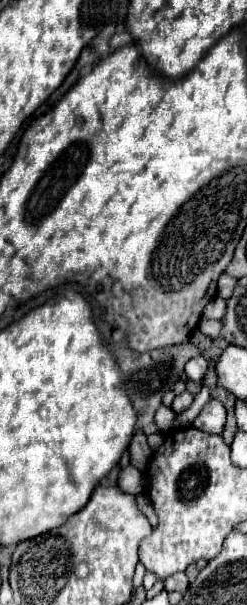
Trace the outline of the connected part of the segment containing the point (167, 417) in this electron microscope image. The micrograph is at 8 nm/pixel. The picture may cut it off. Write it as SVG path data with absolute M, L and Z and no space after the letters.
M161 405L161 409L157 409L157 413L155 413L155 423L161 431L167 431L171 427L173 419L175 419L175 411L171 407Z

